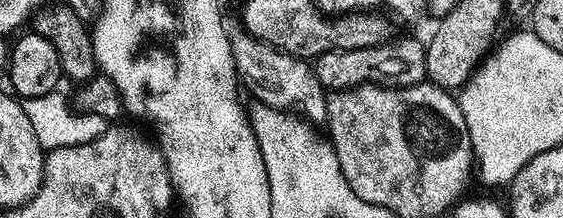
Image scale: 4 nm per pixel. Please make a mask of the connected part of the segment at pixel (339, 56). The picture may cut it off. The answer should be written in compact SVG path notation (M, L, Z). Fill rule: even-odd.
M402 38L383 42L372 48L355 50L329 50L313 59L312 69L315 76L327 91L352 90L355 86L381 86L383 88L401 88L414 86L417 82L427 81L426 47L414 38Z

